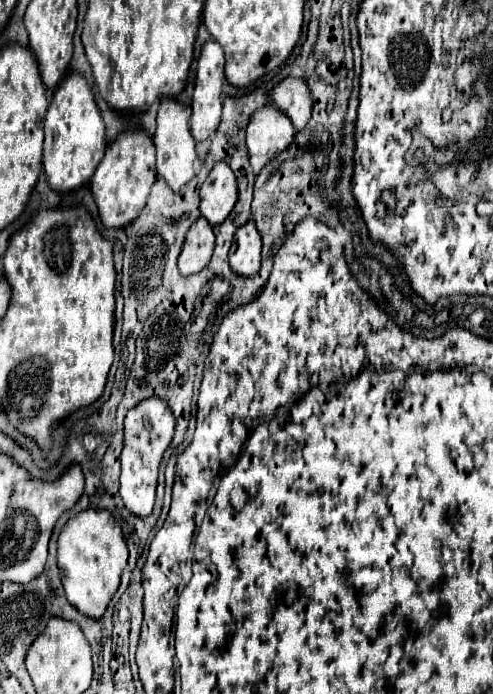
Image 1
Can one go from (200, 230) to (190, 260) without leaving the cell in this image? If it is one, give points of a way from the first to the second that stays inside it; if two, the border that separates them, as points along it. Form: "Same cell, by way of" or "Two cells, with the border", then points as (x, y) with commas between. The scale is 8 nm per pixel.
Same cell, by way of (192, 253)

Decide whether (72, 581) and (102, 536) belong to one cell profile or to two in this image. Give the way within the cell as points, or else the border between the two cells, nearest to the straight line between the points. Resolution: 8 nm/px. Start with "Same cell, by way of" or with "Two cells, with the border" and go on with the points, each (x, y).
Same cell, by way of (80, 557)

